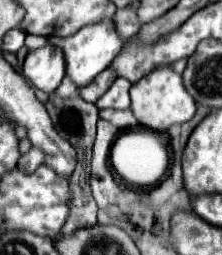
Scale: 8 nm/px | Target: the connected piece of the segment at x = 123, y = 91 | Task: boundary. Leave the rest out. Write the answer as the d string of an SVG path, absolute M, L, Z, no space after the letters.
M118 77L111 84L111 88L95 104L99 106L99 110L103 110L103 108L125 110L125 108L129 108L129 88L131 88L131 84L127 82L127 79Z

